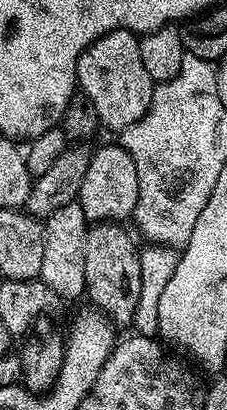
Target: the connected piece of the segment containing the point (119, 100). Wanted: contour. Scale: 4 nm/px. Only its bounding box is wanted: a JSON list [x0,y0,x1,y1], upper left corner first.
[77,30,155,128]

